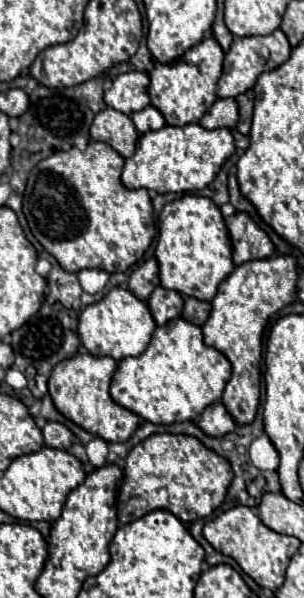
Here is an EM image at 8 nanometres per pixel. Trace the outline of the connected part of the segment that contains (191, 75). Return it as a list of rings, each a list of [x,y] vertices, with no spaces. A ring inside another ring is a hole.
[[[205,36],[199,44],[189,48],[177,62],[155,64],[155,68],[149,72],[151,104],[165,116],[169,126],[185,126],[191,122],[199,122],[201,116],[217,100],[215,88],[221,72],[223,72],[223,50],[213,36]]]

